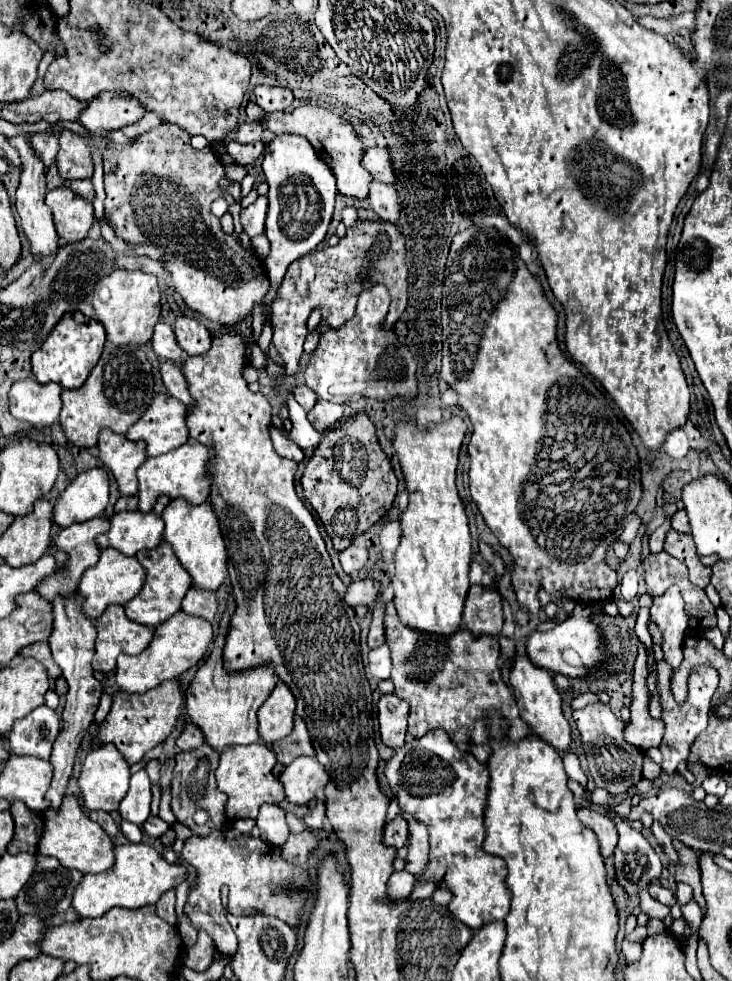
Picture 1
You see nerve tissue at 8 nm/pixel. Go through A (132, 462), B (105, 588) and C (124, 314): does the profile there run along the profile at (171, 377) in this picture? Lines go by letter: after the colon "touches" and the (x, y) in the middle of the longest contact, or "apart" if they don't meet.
A: apart
B: apart
C: apart

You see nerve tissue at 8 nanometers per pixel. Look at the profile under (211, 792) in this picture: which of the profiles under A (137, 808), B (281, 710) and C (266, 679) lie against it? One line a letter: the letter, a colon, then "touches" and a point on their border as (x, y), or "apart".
A: apart
B: apart
C: touches (211, 746)

